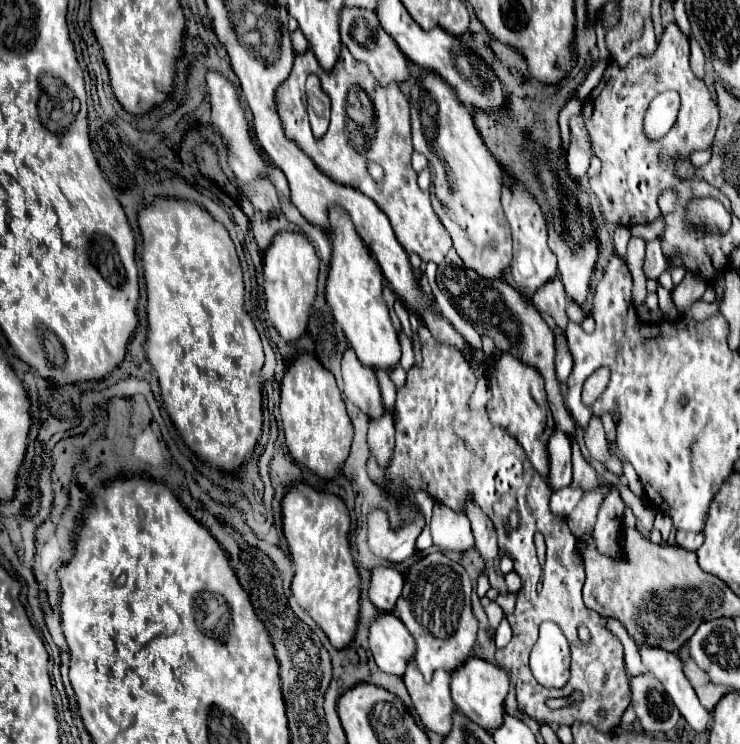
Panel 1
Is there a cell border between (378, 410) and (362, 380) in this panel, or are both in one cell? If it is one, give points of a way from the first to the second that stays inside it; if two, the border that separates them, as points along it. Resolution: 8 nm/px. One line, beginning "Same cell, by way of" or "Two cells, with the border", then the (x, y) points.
Same cell, by way of (373, 401)

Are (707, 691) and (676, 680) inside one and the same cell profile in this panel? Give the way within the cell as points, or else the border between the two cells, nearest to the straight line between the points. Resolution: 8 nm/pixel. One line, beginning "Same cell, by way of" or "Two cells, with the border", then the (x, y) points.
Two cells, with the border (677, 653), (682, 659), (684, 672), (695, 693), (698, 695), (700, 704), (708, 712), (713, 713)

